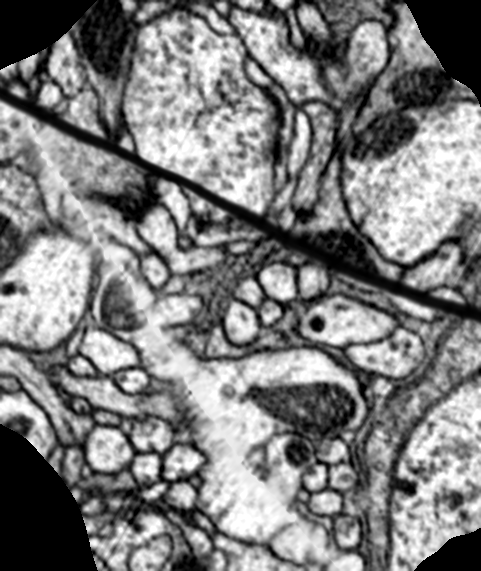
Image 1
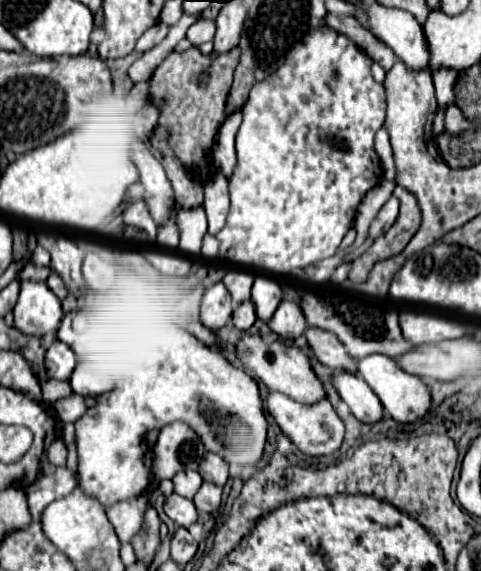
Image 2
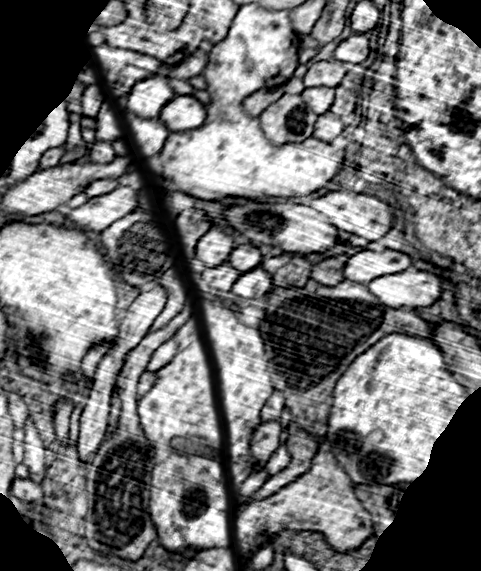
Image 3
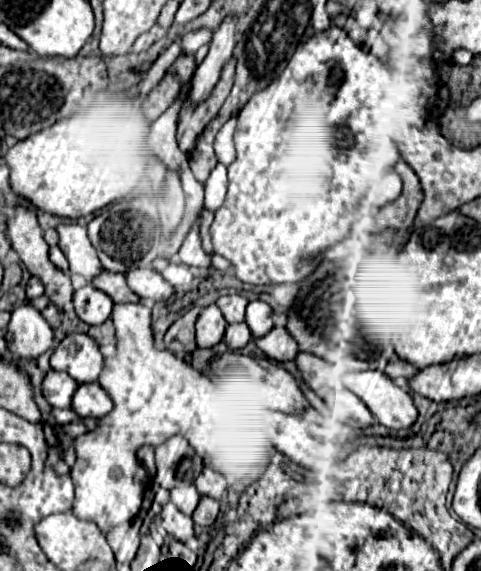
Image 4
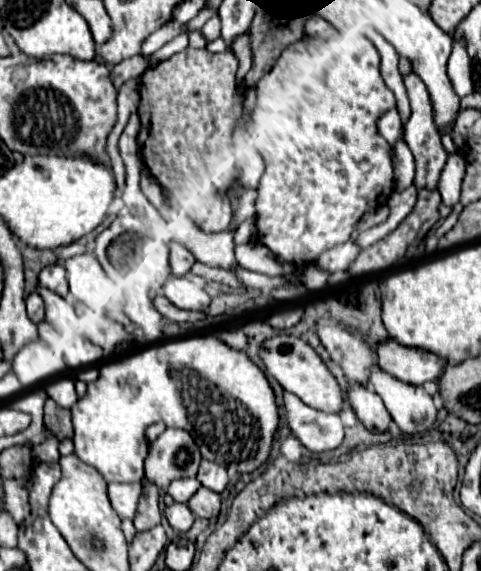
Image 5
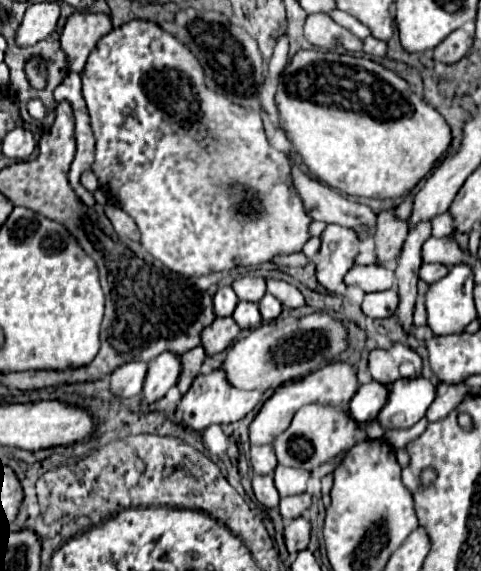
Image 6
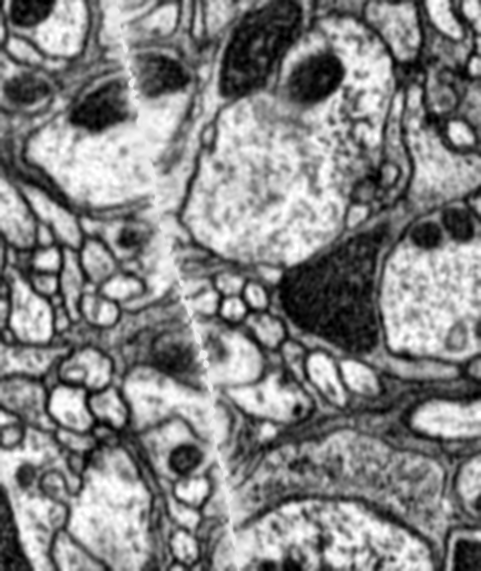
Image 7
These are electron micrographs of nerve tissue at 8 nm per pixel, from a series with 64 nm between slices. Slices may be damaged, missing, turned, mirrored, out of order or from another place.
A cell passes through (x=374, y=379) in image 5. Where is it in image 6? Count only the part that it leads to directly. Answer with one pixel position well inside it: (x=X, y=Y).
(x=128, y=380)

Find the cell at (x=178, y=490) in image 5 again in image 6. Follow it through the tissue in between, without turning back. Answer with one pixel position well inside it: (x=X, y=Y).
(x=290, y=481)

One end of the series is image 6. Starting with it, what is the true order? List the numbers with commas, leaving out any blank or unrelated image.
6, 7, 3, 4, 2, 1, 5

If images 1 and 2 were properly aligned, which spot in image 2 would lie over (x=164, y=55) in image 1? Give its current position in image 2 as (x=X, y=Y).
(x=315, y=66)

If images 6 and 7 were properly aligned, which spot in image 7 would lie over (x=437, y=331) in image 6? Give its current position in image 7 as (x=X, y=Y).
(x=44, y=339)

